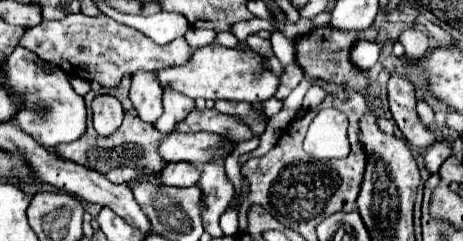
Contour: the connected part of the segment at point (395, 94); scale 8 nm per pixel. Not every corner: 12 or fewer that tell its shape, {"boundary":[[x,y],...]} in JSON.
{"boundary":[[389,78],[393,120],[413,146],[429,146],[435,132],[415,110],[409,78]]}

